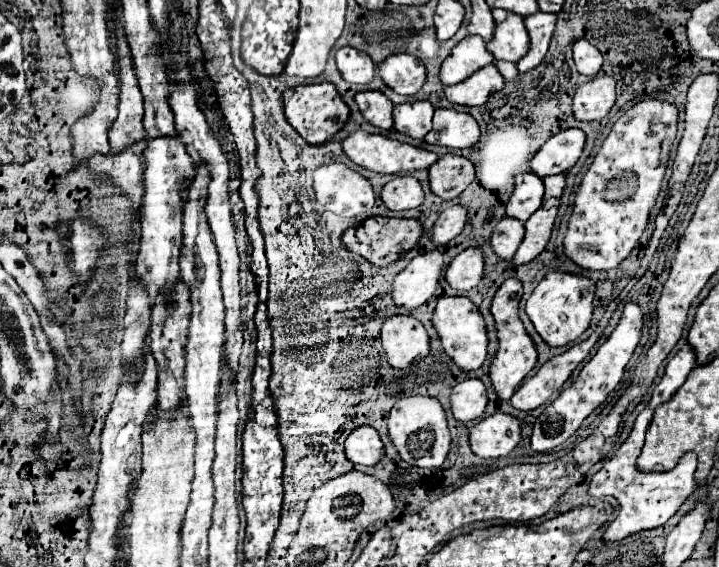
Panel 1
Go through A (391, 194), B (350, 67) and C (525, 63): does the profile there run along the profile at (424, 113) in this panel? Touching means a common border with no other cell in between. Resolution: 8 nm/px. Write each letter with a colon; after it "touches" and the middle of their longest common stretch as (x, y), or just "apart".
A: apart
B: apart
C: apart

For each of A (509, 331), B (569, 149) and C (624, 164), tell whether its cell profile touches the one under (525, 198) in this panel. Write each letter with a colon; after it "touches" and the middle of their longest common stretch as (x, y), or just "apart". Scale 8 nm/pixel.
A: apart
B: touches (535, 174)
C: apart

